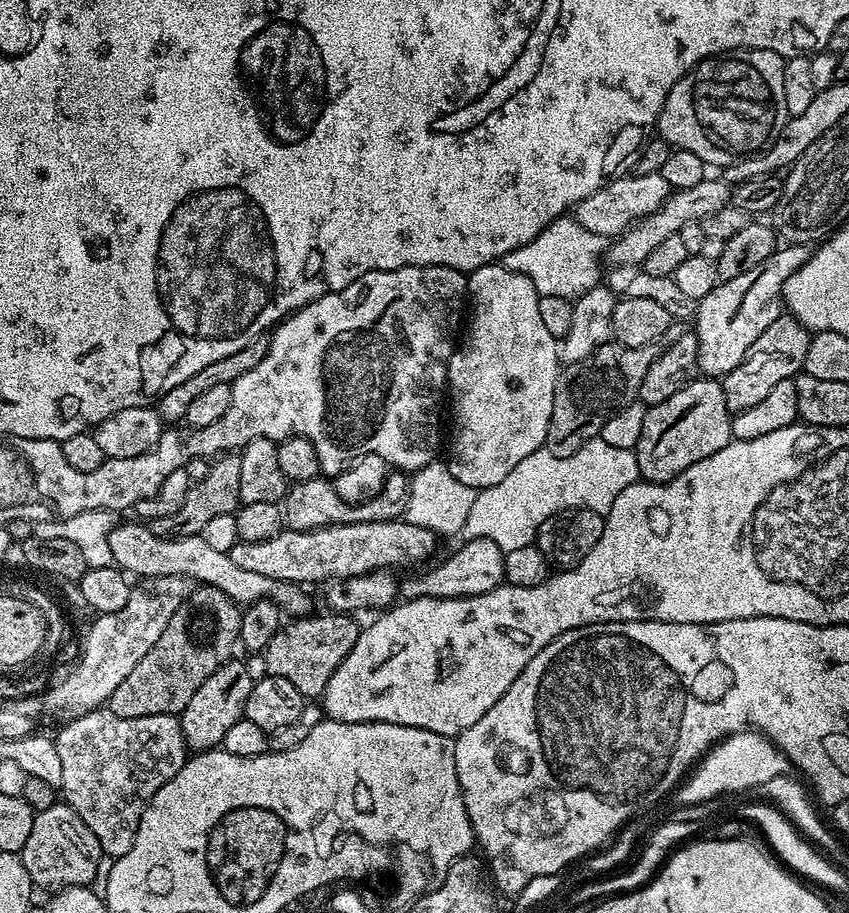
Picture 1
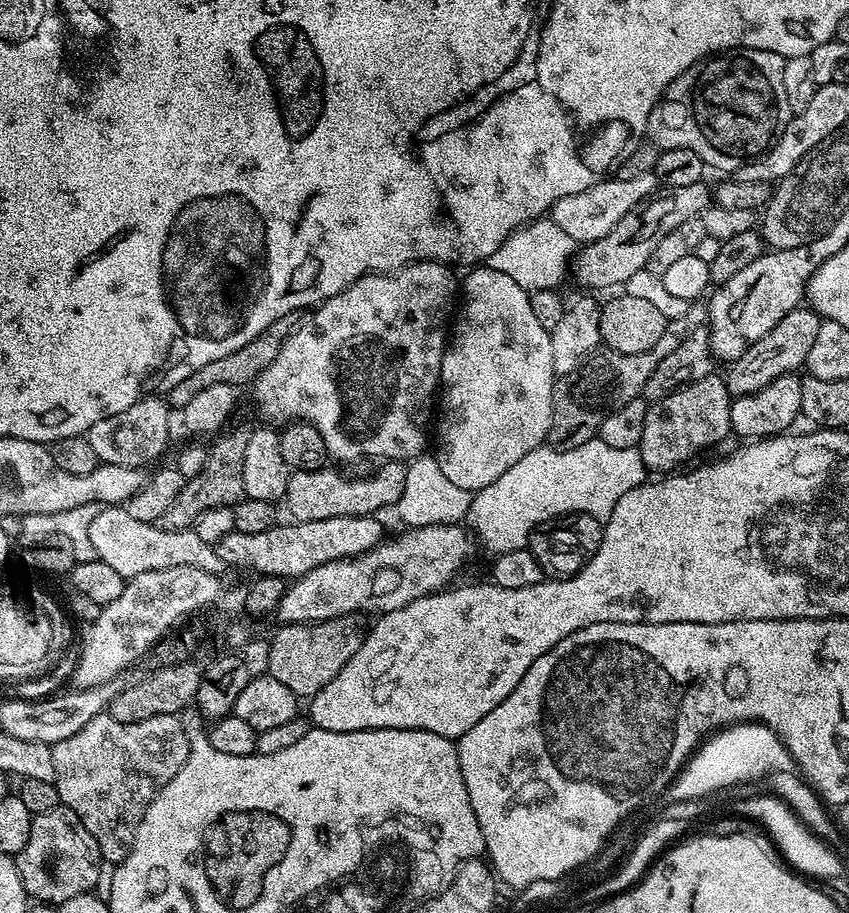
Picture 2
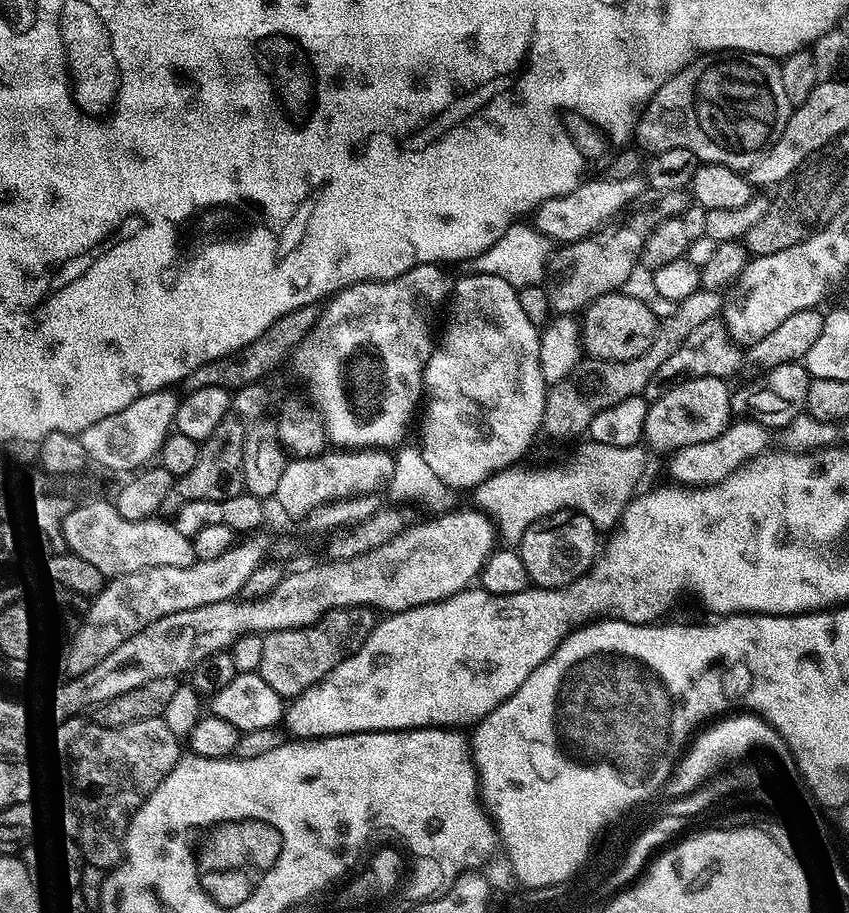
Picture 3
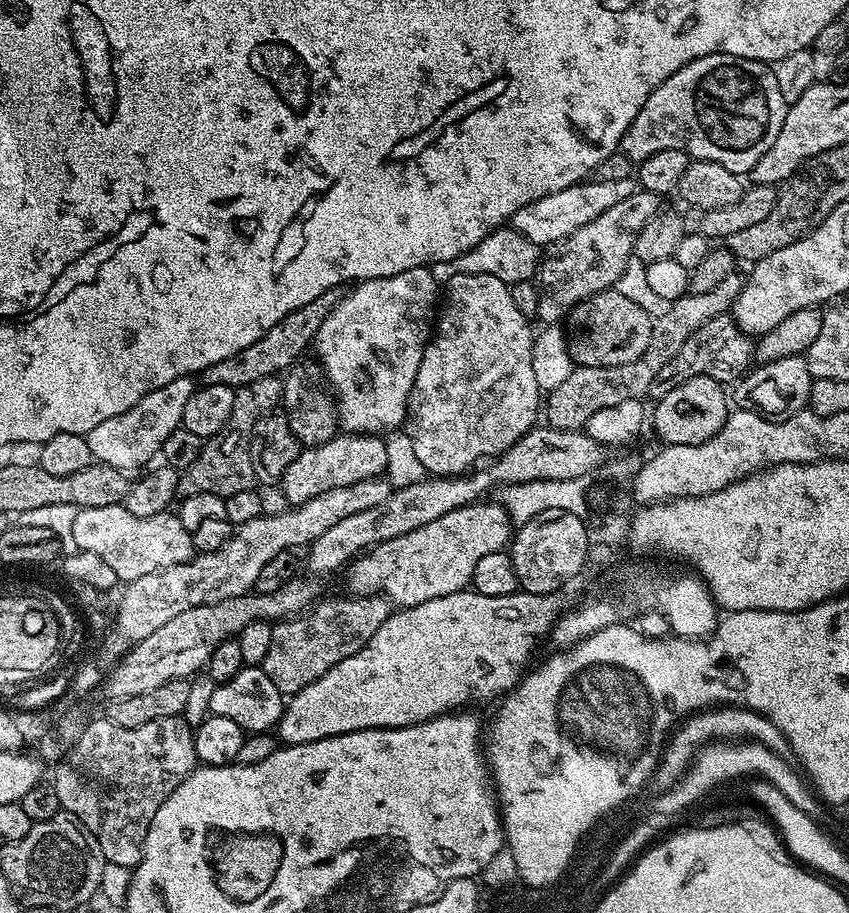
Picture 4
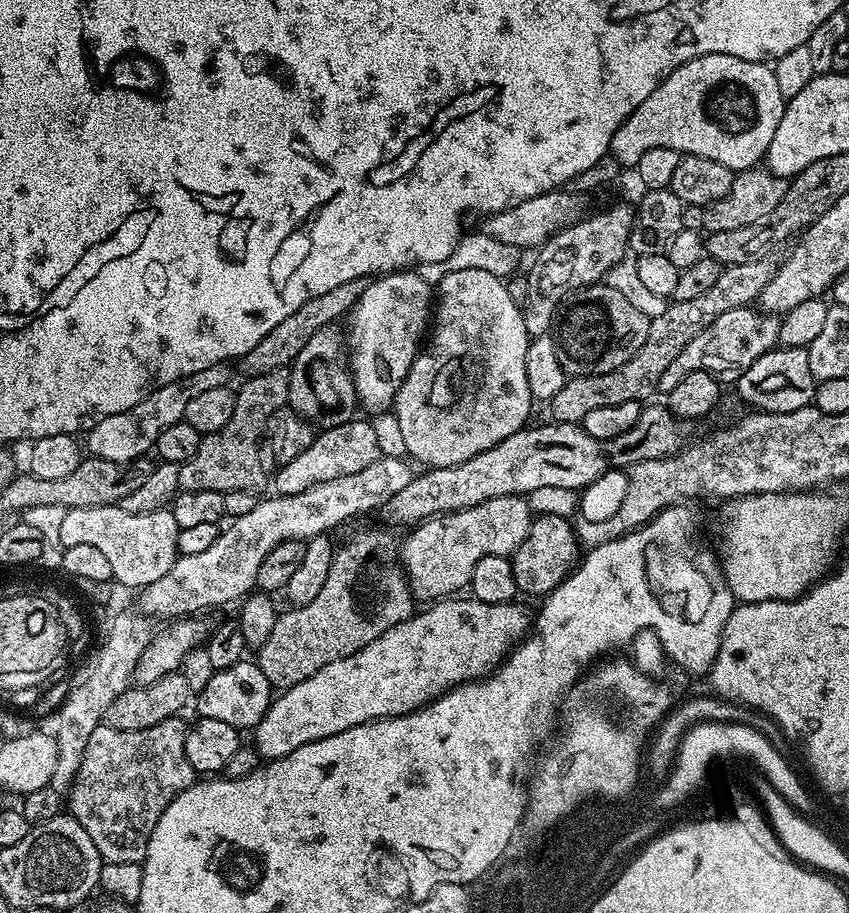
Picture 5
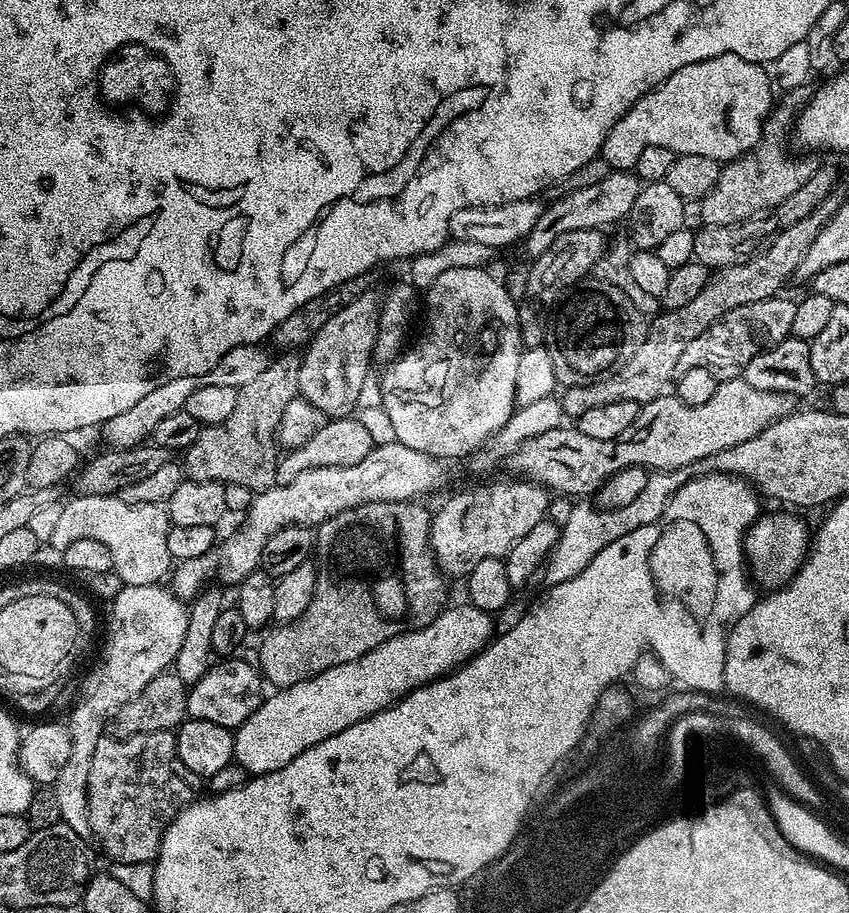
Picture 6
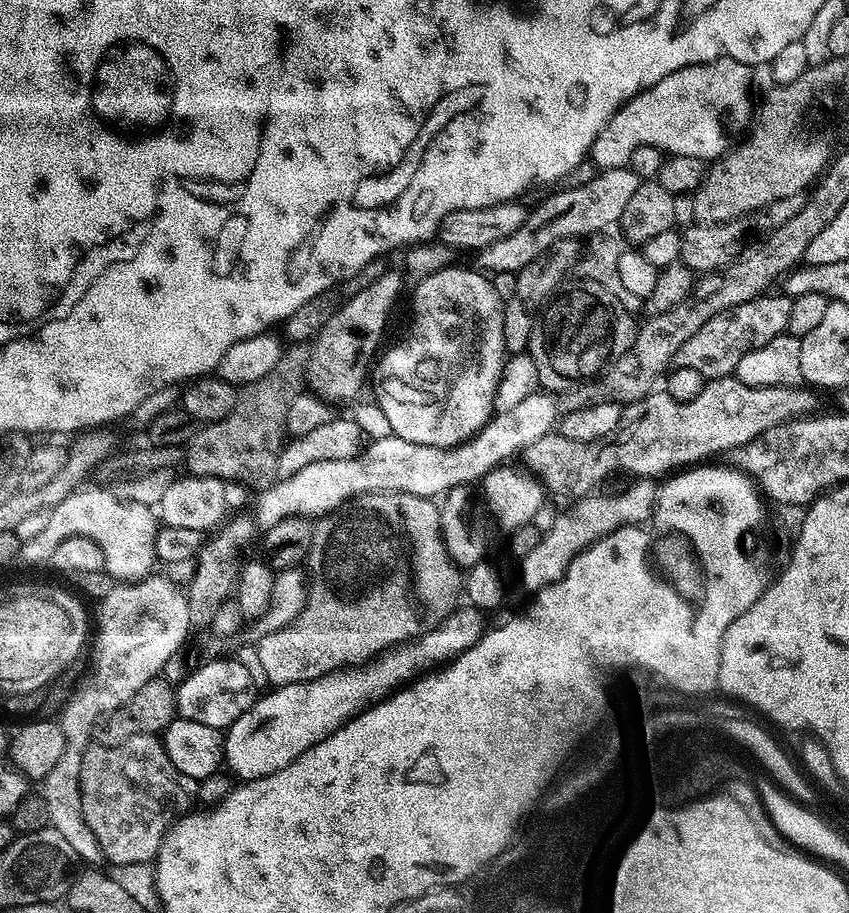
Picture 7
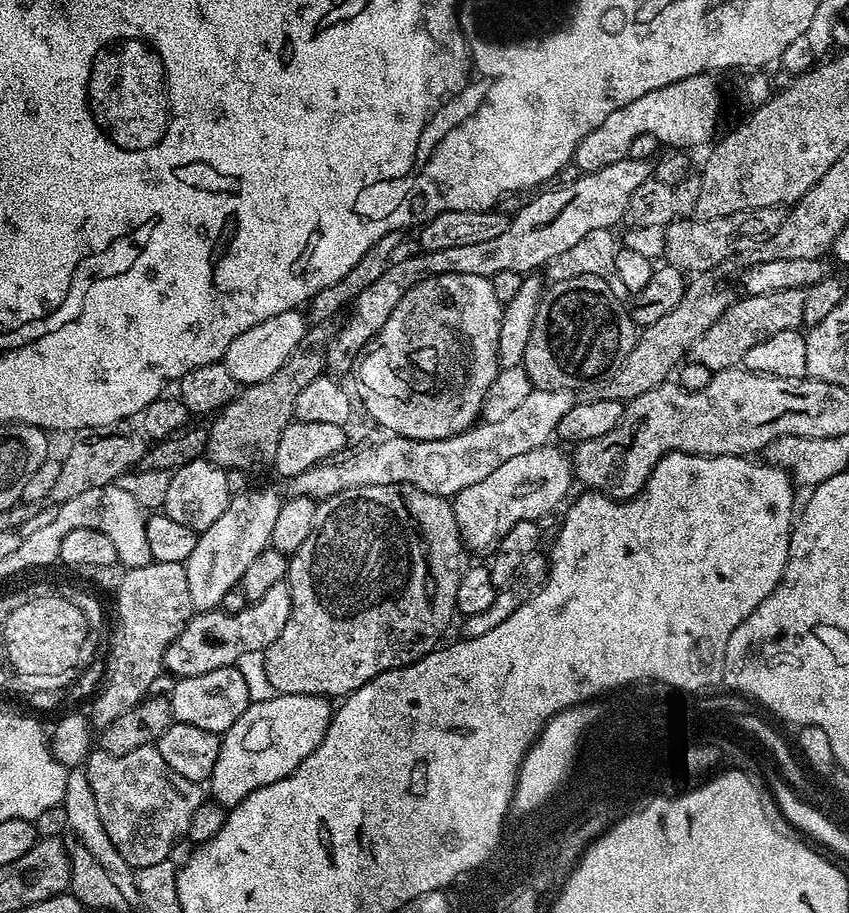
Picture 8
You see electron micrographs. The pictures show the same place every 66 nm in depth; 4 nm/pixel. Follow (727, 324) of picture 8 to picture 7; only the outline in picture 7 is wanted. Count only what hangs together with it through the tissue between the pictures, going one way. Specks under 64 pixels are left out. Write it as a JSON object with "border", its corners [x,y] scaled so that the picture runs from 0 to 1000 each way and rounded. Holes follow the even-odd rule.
{"border":[[[901,322],[874,335],[865,335],[832,353],[827,361],[817,365],[809,375],[803,375],[799,388],[794,388],[793,400],[808,405],[822,405],[834,416],[847,416],[849,412],[863,411],[869,401],[869,392],[902,375],[925,367],[931,353],[934,325],[922,322]]]}

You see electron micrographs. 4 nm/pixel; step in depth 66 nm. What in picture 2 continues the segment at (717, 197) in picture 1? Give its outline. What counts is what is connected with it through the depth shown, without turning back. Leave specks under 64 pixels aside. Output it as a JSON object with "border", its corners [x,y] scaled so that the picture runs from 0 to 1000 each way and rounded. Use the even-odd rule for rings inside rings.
{"border":[[[826,199],[817,204],[799,204],[790,208],[783,209],[783,215],[779,212],[769,214],[767,217],[753,223],[747,230],[742,230],[742,234],[733,234],[733,243],[728,243],[728,248],[723,248],[723,252],[718,252],[718,256],[714,256],[714,261],[704,261],[700,265],[687,268],[680,275],[676,281],[676,302],[678,298],[678,307],[684,311],[684,317],[702,318],[697,315],[726,315],[729,317],[741,307],[744,301],[751,300],[751,296],[763,292],[766,287],[766,278],[770,278],[770,274],[775,271],[775,265],[780,265],[780,261],[784,261],[784,256],[790,254],[800,254],[803,243],[812,242],[813,239],[830,232],[840,222],[841,210],[837,205],[833,206],[833,200]]]}

